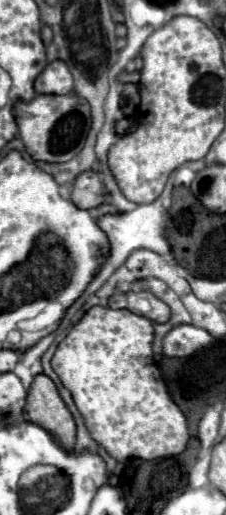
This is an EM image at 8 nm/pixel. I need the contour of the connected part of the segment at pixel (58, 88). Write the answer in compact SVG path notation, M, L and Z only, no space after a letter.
M61 59L47 63L43 73L35 79L35 91L47 95L67 95L73 91L73 75Z

